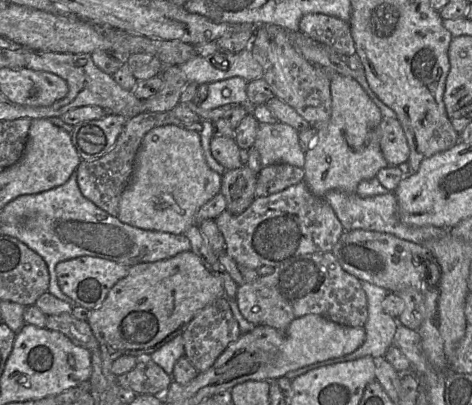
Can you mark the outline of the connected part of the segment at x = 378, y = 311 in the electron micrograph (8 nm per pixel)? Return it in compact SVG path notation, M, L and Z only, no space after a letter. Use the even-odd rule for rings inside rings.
M366 281L362 282L362 287L366 293L368 307L368 318L364 325L366 333L364 343L348 355L317 362L288 372L285 375L288 379L293 380L315 368L356 360L364 356L372 356L376 360L384 358L388 348L393 345L399 323L395 317L383 309L383 301L389 293L385 288Z

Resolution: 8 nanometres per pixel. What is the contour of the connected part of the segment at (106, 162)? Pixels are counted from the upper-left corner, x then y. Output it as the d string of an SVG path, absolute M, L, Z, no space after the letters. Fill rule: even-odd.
M142 112L127 119L114 147L104 156L91 160L82 160L76 169L77 183L81 193L96 206L111 216L117 217L122 193L128 186L134 171L134 161L144 136L153 128L175 125L187 130L202 130L202 122L186 123L168 112Z

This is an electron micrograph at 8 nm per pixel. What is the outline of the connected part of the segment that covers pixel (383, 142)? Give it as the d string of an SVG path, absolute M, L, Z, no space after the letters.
M382 118L379 124L379 140L382 154L389 166L407 163L409 147L397 118Z

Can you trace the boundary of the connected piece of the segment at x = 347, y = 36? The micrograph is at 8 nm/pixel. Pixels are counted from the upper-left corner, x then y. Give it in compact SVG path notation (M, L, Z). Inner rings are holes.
M321 13L306 14L300 20L299 31L330 47L339 55L352 57L356 53L350 25L334 16Z

